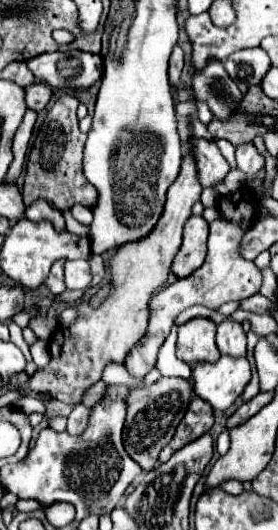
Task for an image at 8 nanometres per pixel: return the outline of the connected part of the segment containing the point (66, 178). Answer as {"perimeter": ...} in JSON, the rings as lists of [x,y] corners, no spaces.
{"perimeter":[[[63,94],[57,98],[53,108],[47,112],[45,120],[41,122],[41,128],[35,136],[33,148],[29,152],[27,170],[25,170],[25,182],[23,182],[23,202],[29,206],[33,200],[49,200],[59,210],[67,210],[73,204],[83,204],[93,208],[97,204],[97,190],[85,180],[81,172],[81,160],[83,160],[83,144],[87,140],[87,134],[79,130],[77,120],[77,106],[79,100],[71,94]]]}

